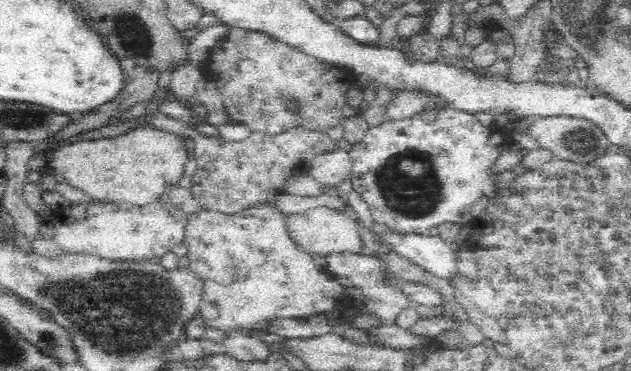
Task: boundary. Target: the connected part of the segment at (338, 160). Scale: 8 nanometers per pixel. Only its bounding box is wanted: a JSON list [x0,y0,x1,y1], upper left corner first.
[307,148,352,187]

